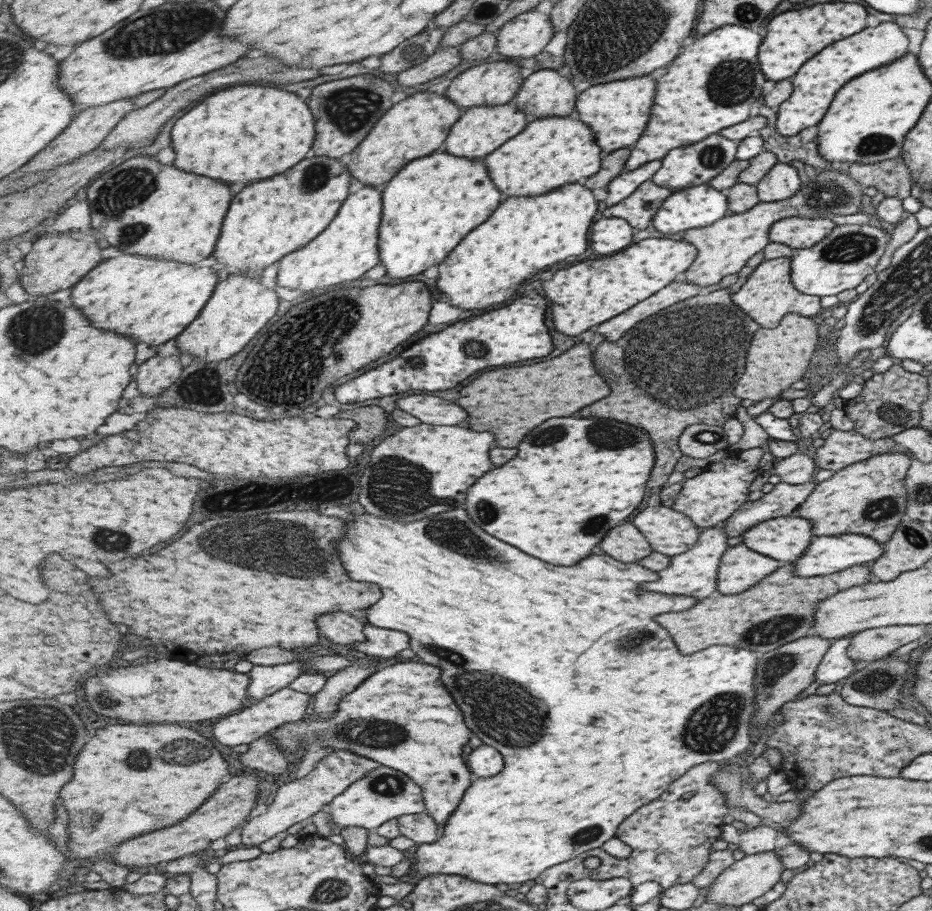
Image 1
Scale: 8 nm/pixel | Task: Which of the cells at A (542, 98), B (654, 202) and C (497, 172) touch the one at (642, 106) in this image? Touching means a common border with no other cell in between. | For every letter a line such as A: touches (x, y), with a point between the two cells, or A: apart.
A: touches (575, 103)
B: apart
C: touches (595, 135)

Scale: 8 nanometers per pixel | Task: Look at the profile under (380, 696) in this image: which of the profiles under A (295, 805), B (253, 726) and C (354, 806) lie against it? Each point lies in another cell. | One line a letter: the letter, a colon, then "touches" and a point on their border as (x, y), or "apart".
A: touches (359, 755)
B: touches (283, 724)
C: touches (412, 779)

